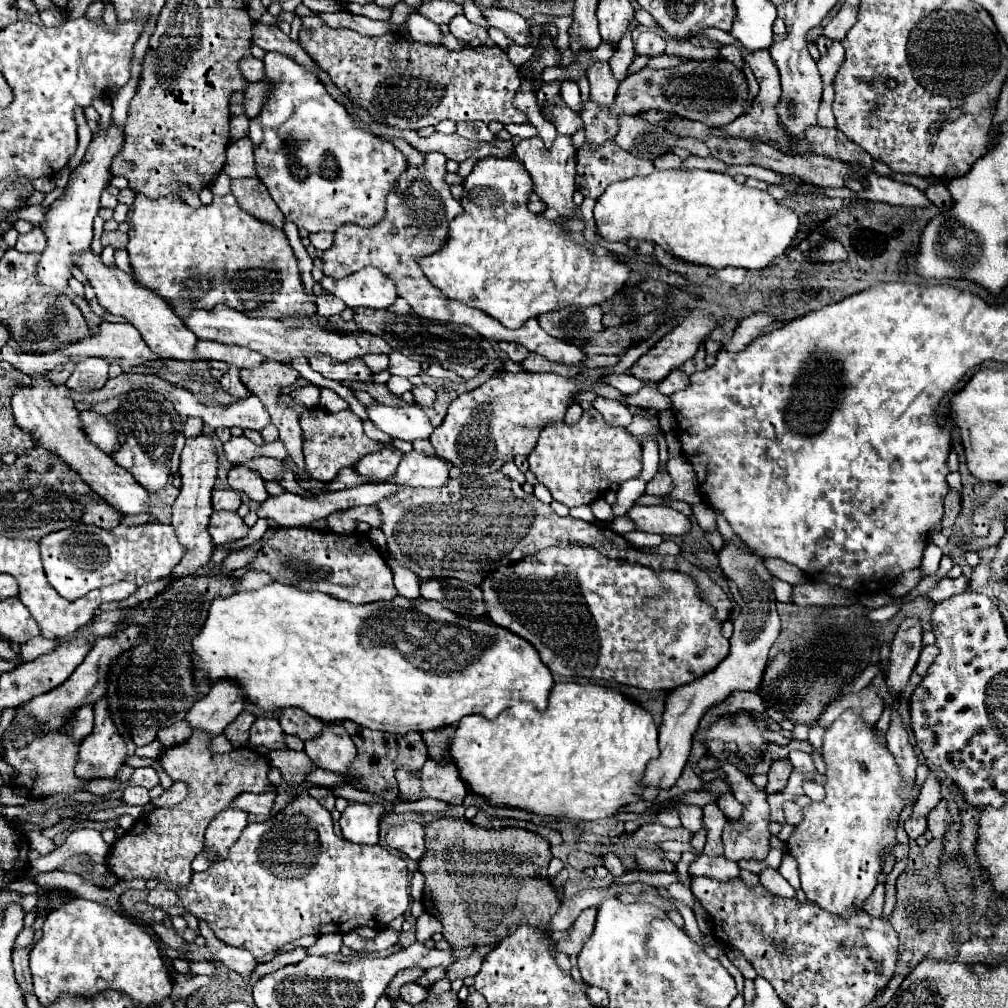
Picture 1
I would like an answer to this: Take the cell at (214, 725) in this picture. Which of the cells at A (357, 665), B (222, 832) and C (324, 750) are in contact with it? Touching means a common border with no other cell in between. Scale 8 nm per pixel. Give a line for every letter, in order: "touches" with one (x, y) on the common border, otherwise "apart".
A: touches (234, 682)
B: apart
C: apart

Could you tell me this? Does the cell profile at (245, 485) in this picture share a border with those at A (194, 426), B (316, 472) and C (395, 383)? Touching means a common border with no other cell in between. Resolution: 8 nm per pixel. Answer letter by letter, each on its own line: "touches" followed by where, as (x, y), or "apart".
A: apart
B: apart
C: apart

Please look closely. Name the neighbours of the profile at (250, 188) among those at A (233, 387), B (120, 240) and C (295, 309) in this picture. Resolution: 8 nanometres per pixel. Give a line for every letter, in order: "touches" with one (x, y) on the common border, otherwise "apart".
A: apart
B: apart
C: touches (252, 215)

